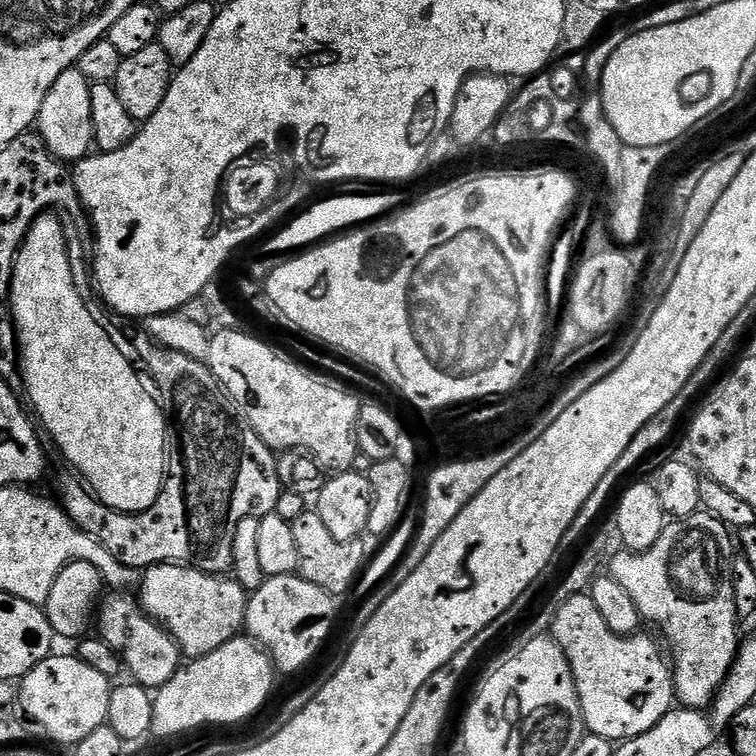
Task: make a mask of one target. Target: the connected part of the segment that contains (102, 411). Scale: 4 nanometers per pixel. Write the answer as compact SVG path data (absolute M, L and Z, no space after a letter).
M45 216L38 218L34 225L36 225L35 231L29 236L27 248L24 248L24 253L20 256L15 285L16 319L20 327L20 338L24 350L24 357L19 360L20 377L24 379L27 403L30 408L30 403L32 403L33 409L31 408L31 411L34 413L35 419L42 426L44 423L45 428L64 454L65 461L69 465L80 464L80 477L90 486L94 486L94 495L113 510L126 510L134 514L139 508L142 508L142 504L146 502L146 498L150 494L174 494L174 490L178 490L178 488L172 488L170 480L174 478L176 472L182 472L186 468L186 445L182 434L182 422L165 416L164 409L160 407L160 402L150 391L149 385L147 383L136 384L136 378L132 375L131 368L128 368L128 364L124 364L124 360L120 360L120 352L116 352L116 348L112 348L112 344L108 344L108 336L104 336L104 332L100 332L100 328L96 328L96 324L92 324L92 320L88 320L88 312L84 312L80 300L76 300L76 292L72 292L72 283L77 278L72 271L72 257L68 251L68 243L60 240L56 222L51 220L49 216Z

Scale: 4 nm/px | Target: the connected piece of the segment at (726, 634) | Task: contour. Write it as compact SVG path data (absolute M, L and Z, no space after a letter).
M701 510L681 520L665 523L662 534L654 546L645 552L620 550L612 560L610 575L634 598L641 621L653 624L661 637L668 636L672 681L676 687L676 700L683 707L707 709L716 698L716 691L728 677L736 651L742 643L736 614L736 591L732 577L734 536L728 525L716 516Z

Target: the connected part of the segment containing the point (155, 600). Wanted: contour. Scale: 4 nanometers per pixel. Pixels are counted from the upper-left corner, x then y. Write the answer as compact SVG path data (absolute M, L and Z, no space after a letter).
M156 564L153 568L145 568L138 585L138 599L145 614L165 631L171 632L172 639L180 645L181 653L188 658L205 656L218 650L218 646L237 639L244 627L248 598L249 593L236 579L224 574L209 574L186 564Z

